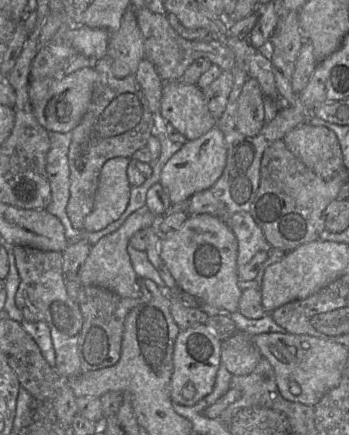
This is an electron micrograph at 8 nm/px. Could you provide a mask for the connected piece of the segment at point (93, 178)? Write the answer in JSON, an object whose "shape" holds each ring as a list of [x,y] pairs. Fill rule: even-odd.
{"shape":[[[108,55],[93,61],[93,69],[98,73],[98,79],[92,89],[91,100],[87,111],[79,124],[71,131],[72,138],[68,147],[67,159],[70,171],[70,195],[66,206],[66,213],[77,230],[83,230],[83,222],[91,211],[98,185],[98,177],[102,165],[110,158],[127,157],[139,148],[145,146],[147,139],[154,134],[154,115],[148,108],[140,87],[134,75],[116,78],[111,71],[111,58]]]}

